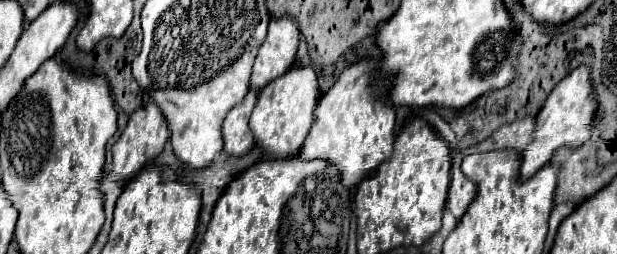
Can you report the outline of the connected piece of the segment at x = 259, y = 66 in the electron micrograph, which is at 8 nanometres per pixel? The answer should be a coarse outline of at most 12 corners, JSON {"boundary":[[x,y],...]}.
{"boundary":[[271,19],[251,89],[289,71],[299,45],[295,19]]}

